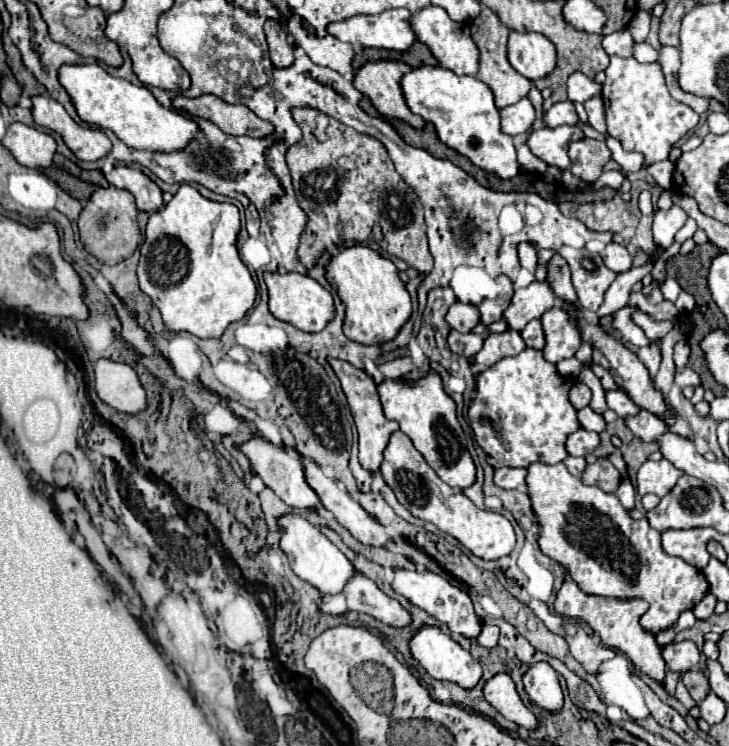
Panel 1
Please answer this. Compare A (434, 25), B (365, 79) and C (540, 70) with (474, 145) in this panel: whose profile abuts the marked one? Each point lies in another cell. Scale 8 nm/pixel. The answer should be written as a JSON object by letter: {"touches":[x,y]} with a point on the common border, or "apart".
{"A":{"touches":[453,71]},"B":{"touches":[405,99]},"C":"apart"}

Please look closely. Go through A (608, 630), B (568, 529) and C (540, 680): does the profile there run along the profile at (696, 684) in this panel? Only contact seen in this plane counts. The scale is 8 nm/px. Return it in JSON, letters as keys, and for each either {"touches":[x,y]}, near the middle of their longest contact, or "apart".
{"A":"apart","B":"apart","C":"apart"}

